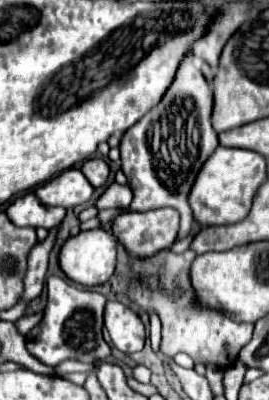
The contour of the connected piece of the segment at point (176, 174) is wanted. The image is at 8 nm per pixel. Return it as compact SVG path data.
M189 51L189 55L185 55L185 59L181 61L181 67L177 67L177 79L173 81L173 87L169 87L169 91L165 91L165 99L161 99L161 103L157 103L157 107L153 107L153 111L149 111L149 115L143 115L133 127L129 127L129 131L123 133L121 143L119 143L121 169L127 175L127 183L133 191L133 203L125 211L149 211L149 209L157 209L157 207L177 209L181 213L181 237L179 239L189 235L191 223L193 223L191 209L187 203L191 185L193 185L199 169L207 161L207 157L219 145L217 133L211 127L211 109L213 109L211 85L207 83L203 73L193 63L193 53Z

